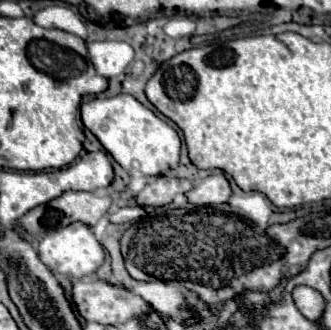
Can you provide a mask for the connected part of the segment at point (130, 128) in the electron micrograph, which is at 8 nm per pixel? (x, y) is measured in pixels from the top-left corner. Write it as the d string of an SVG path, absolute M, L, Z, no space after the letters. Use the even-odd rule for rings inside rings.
M118 94L110 98L94 98L82 102L80 106L84 126L100 140L106 152L124 168L124 170L140 170L142 174L160 174L164 170L176 168L180 160L180 138L176 130L158 118L152 110L142 106L130 94Z

